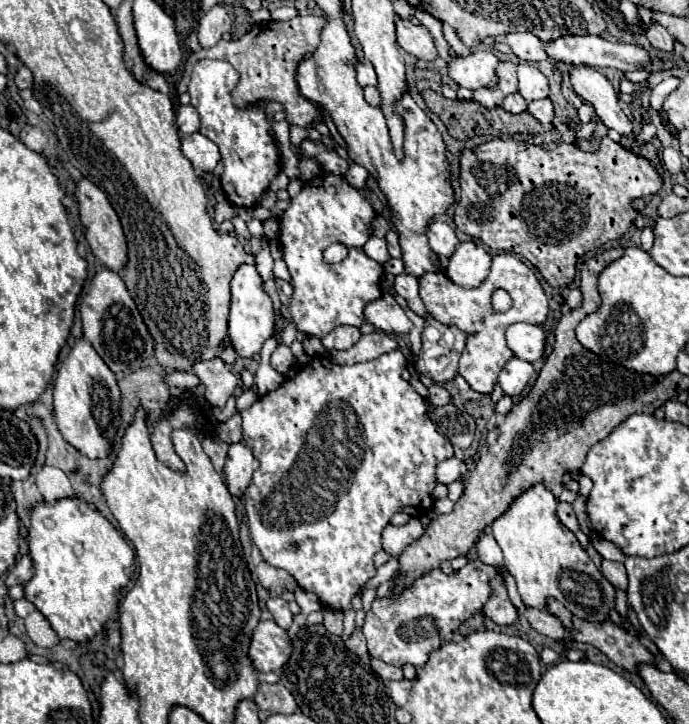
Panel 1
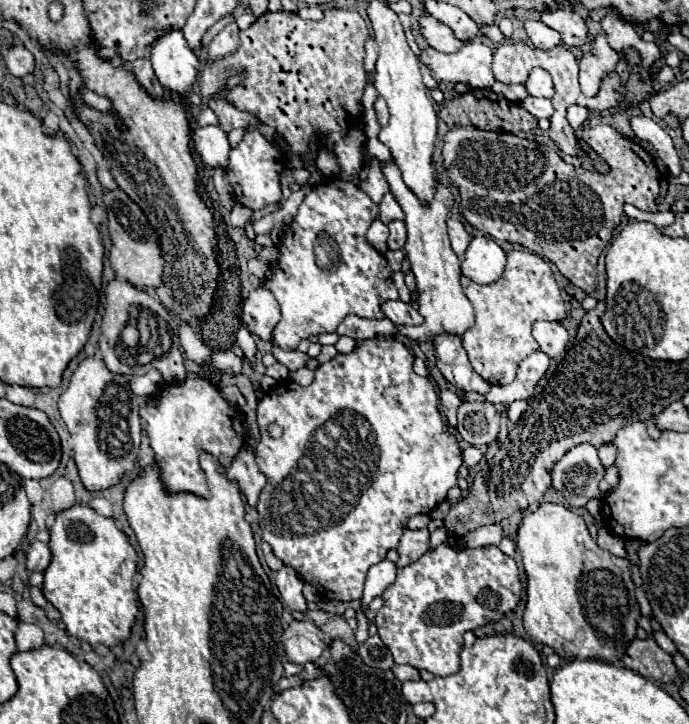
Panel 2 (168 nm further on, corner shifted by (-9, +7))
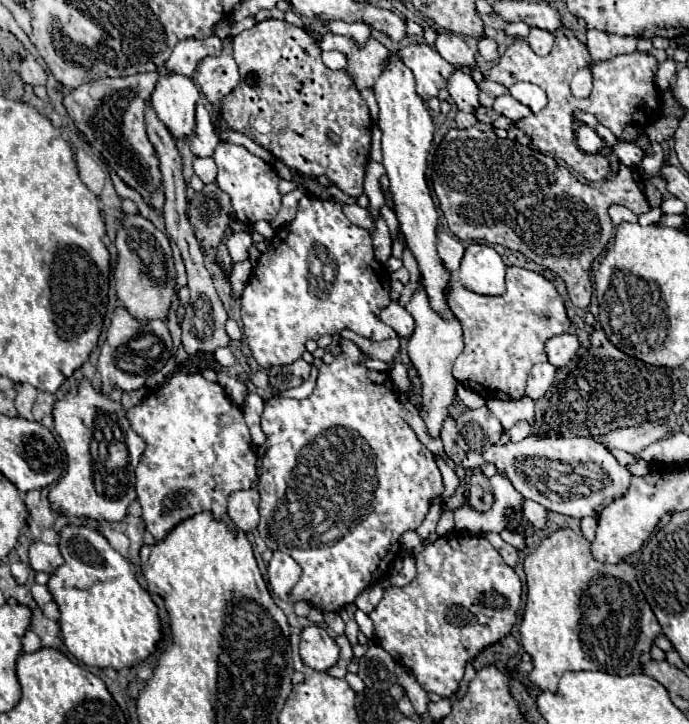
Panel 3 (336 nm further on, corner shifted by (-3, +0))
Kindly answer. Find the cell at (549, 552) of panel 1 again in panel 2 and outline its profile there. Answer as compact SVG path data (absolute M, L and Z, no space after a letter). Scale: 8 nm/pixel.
M543 502L535 512L523 516L517 536L517 550L527 572L527 606L523 626L533 642L553 646L563 658L605 658L619 664L629 640L635 638L639 604L635 600L635 586L631 582L631 564L611 552L599 548L591 538L581 516L557 502Z

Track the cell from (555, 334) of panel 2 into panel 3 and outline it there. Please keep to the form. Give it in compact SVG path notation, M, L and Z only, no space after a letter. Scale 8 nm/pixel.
M571 333L557 335L547 343L547 357L549 363L555 367L565 367L575 357L577 351L579 351L579 339L577 335Z

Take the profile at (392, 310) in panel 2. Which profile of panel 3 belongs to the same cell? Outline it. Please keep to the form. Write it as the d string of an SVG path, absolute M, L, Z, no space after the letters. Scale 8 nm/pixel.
M391 301L381 311L381 321L397 331L399 337L411 337L415 331L415 321L399 301Z

